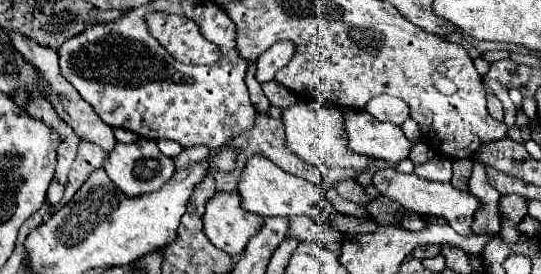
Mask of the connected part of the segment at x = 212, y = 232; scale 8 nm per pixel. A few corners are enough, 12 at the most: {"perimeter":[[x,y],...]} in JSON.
{"perimeter":[[215,193],[203,225],[235,257],[263,227],[241,195]]}

